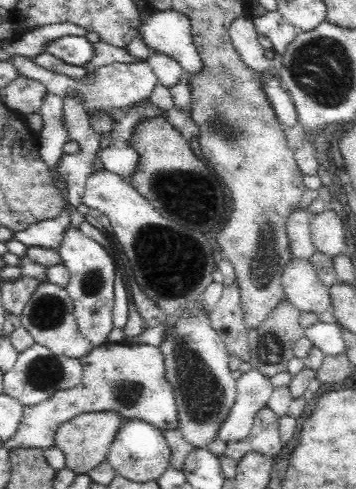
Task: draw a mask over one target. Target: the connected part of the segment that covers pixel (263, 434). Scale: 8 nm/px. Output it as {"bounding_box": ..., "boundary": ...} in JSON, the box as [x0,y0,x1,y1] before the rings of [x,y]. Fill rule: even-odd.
{"bounding_box":[226,408,283,461],"boundary":[[[261,408],[255,414],[250,433],[243,440],[226,443],[226,456],[239,461],[245,454],[257,452],[265,458],[274,459],[283,448],[278,424],[278,418],[271,408]]]}

